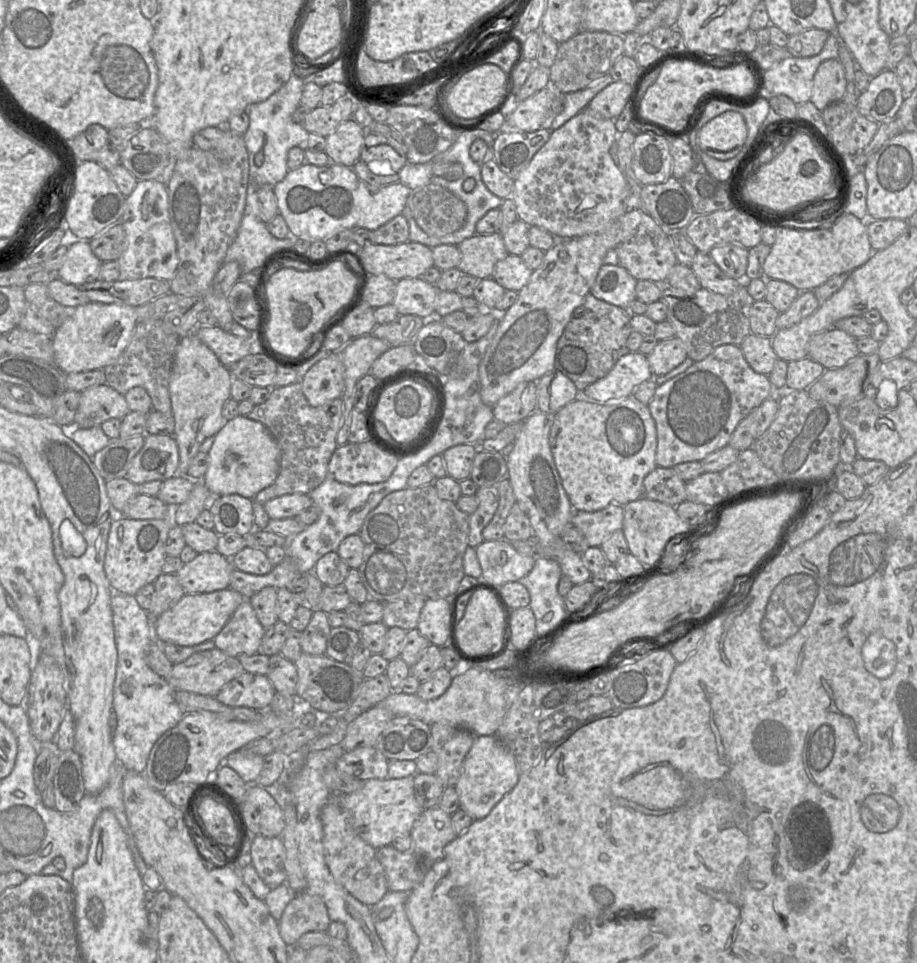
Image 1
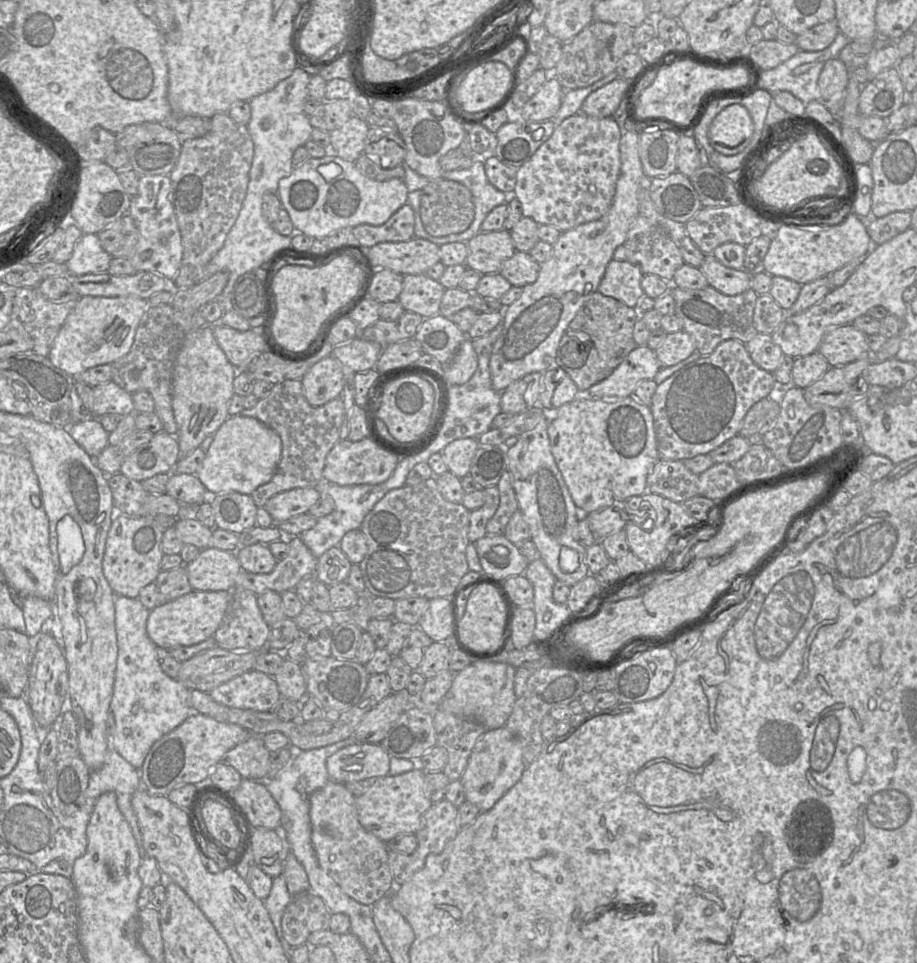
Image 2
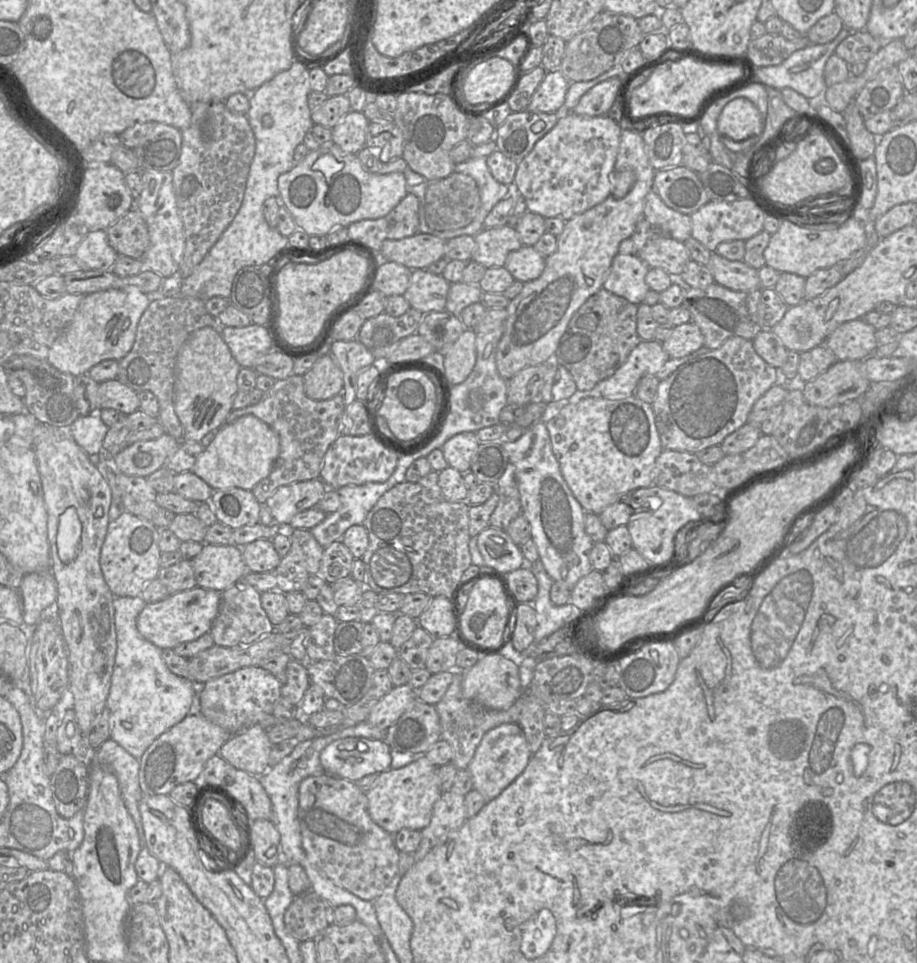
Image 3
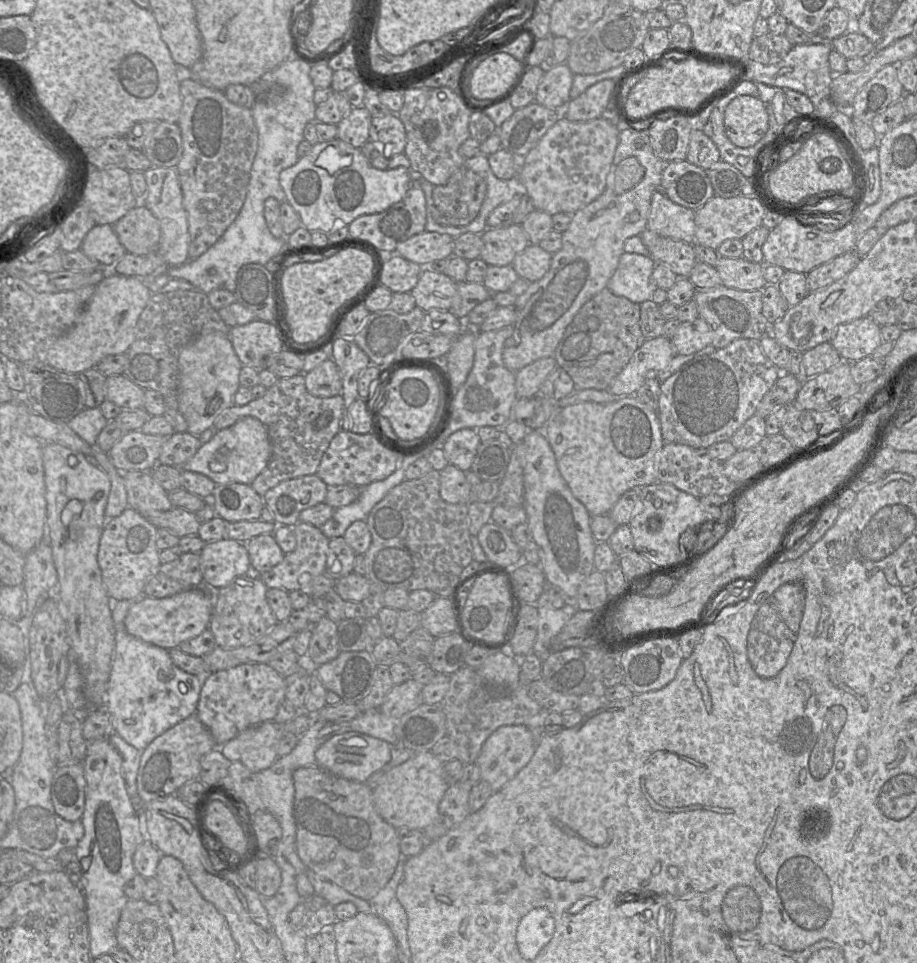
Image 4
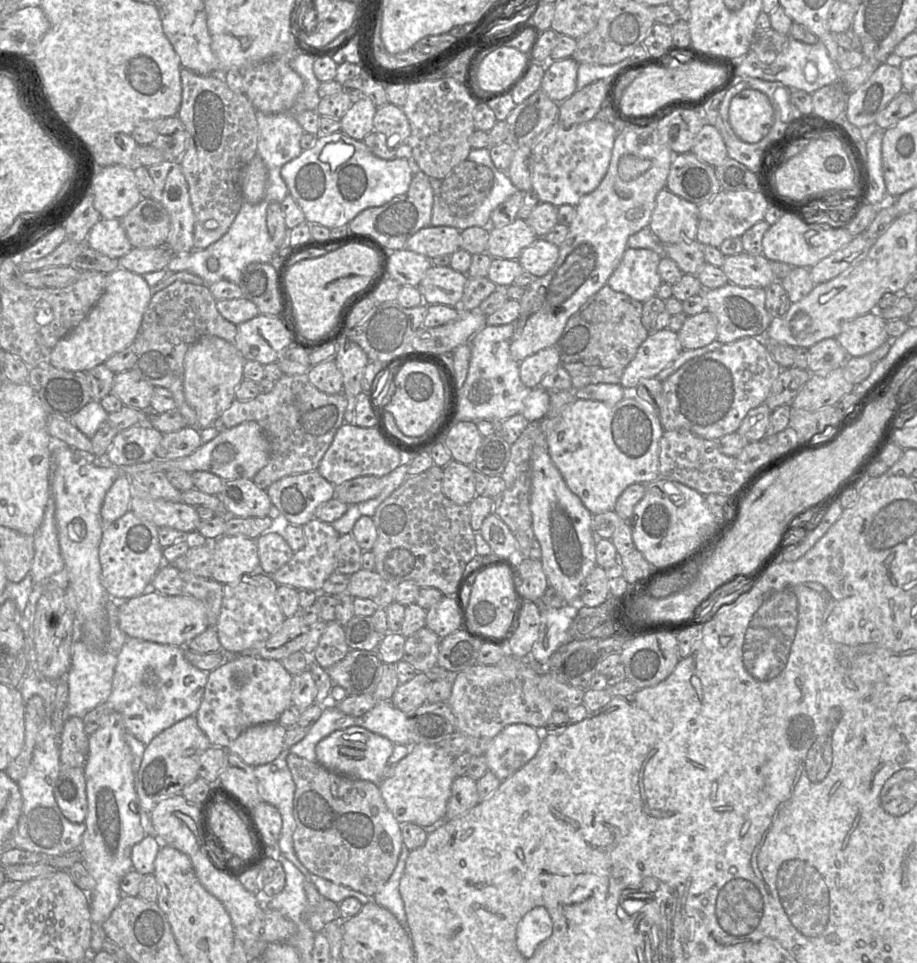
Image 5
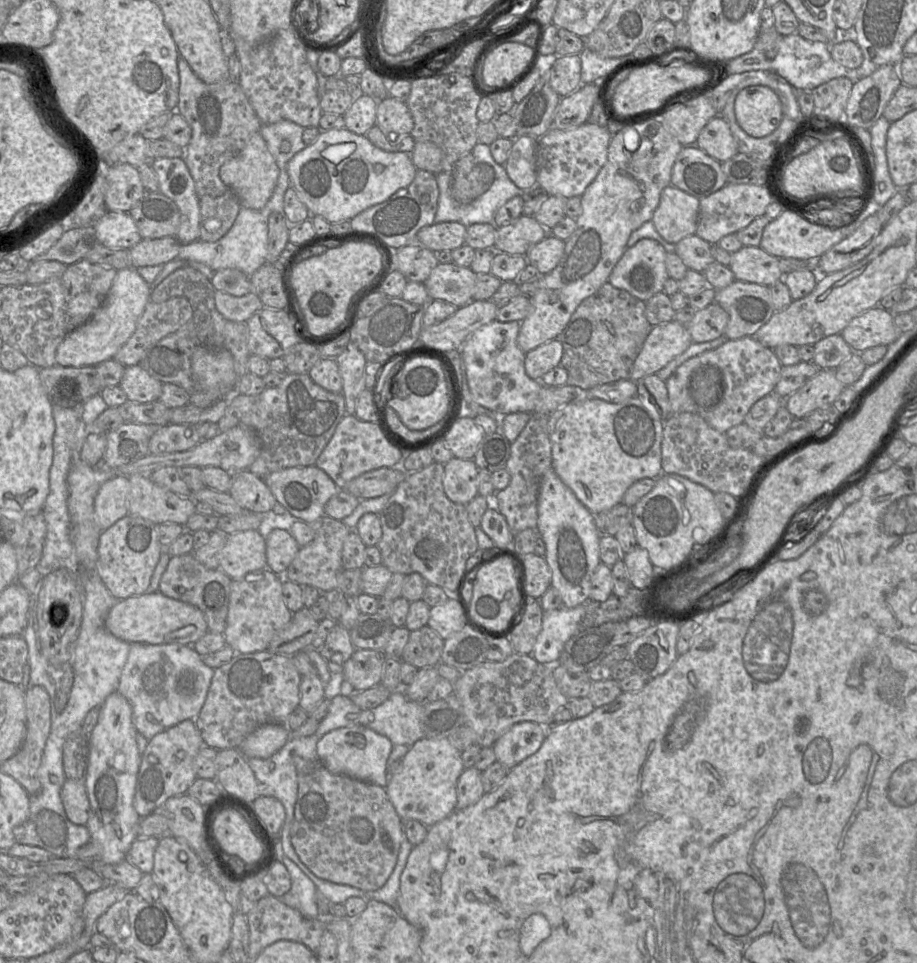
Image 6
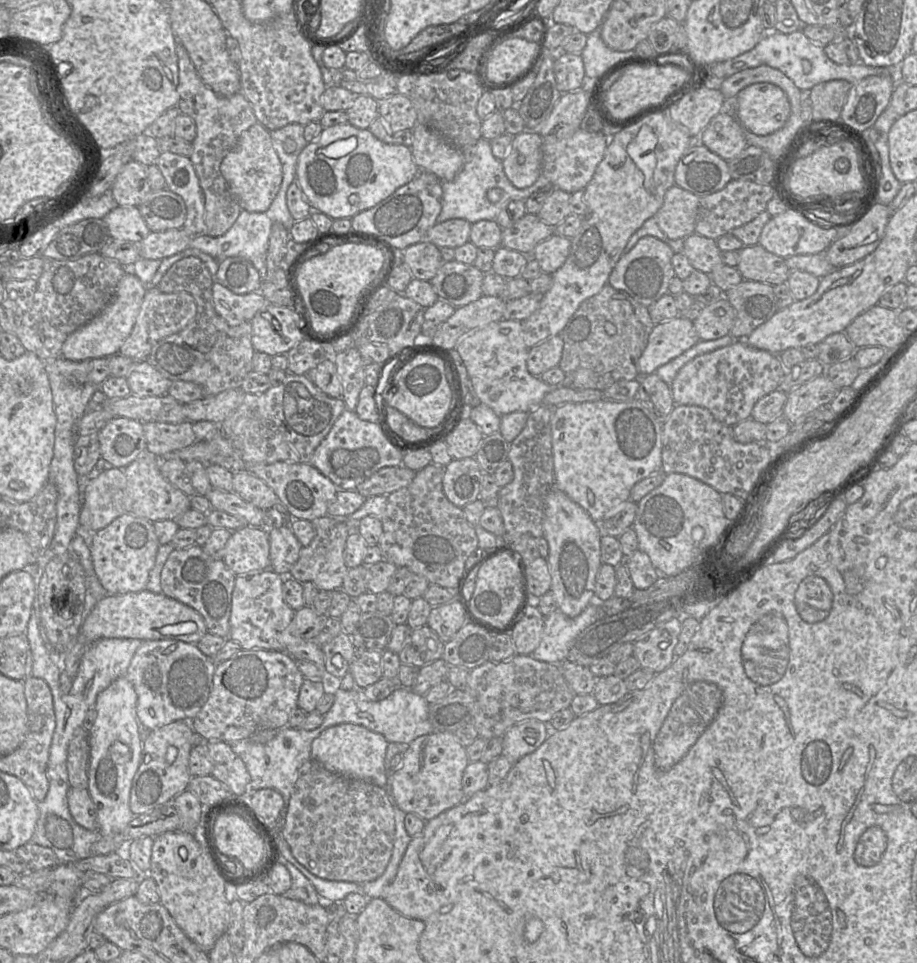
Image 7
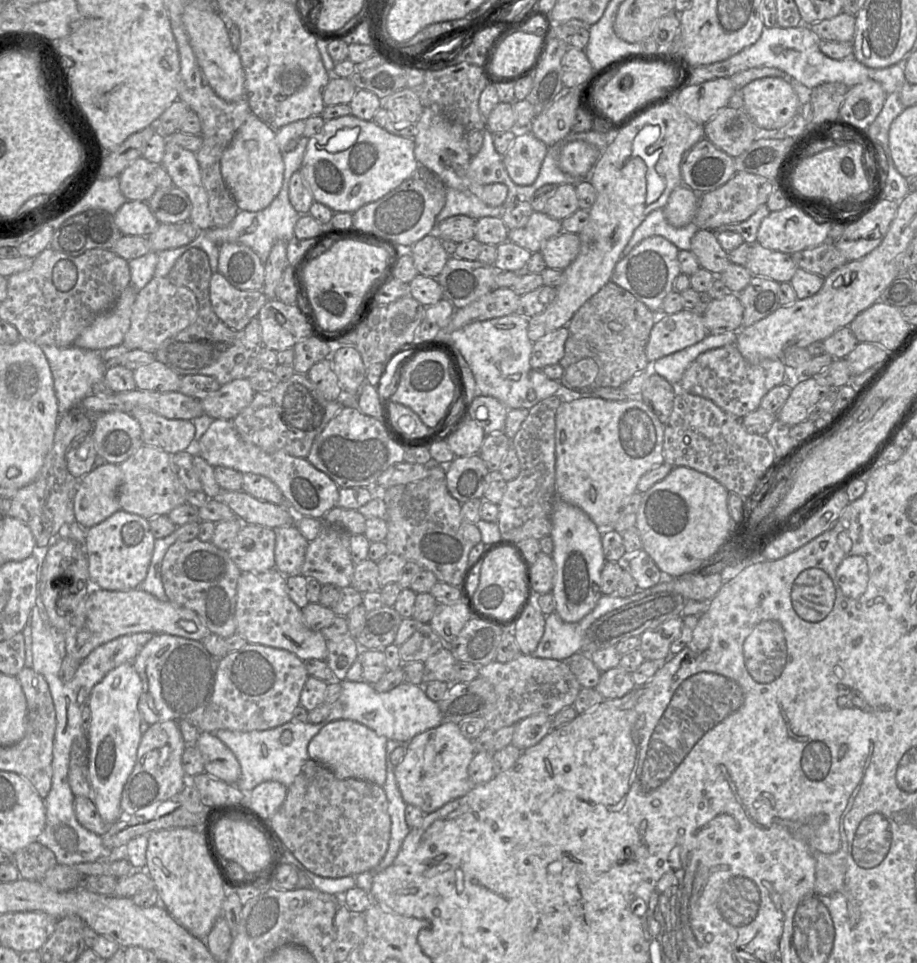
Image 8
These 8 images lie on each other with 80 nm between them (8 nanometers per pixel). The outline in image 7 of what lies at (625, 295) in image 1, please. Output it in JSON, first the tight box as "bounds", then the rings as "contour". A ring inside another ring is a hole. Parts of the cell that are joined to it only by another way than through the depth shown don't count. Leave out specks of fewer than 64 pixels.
{"bounds":[608,236,675,306],"contour":[[[654,236],[642,237],[627,253],[623,253],[613,268],[608,283],[625,291],[639,303],[650,306],[668,292],[670,280],[675,276],[672,265],[673,249]]]}

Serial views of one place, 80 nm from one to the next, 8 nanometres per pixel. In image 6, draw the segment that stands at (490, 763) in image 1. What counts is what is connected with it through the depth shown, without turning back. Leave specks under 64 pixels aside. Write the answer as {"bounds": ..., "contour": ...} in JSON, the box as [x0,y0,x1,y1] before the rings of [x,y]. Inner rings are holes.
{"bounds":[492,721,548,769],"contour":[[[532,721],[514,724],[492,745],[496,761],[512,769],[539,750],[548,731],[548,725]]]}

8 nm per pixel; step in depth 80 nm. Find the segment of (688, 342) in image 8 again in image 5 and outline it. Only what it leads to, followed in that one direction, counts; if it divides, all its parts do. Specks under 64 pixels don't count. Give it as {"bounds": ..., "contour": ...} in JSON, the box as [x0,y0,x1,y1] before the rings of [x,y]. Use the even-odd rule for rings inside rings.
{"bounds":[619,328,682,390],"contour":[[[664,328],[649,334],[624,369],[619,384],[625,390],[635,390],[641,380],[655,378],[682,350],[678,332]]]}

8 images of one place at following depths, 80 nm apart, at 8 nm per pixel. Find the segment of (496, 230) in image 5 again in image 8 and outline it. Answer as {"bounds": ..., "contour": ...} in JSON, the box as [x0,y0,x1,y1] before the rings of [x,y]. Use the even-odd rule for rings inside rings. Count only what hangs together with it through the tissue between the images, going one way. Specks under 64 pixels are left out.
{"bounds":[508,211,562,253],"contour":[[[533,211],[521,227],[509,230],[508,240],[533,253],[540,251],[546,240],[562,230],[560,220],[544,211]]]}

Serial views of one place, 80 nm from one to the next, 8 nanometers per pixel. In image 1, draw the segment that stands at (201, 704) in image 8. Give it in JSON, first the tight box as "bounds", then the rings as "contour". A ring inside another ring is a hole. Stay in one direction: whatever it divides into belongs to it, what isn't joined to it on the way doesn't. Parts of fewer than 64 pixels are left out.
{"bounds":[111,591,185,773],"contour":[[[113,591],[111,608],[118,652],[113,697],[113,711],[117,715],[117,727],[112,743],[116,758],[128,770],[143,773],[156,741],[175,727],[185,713],[175,701],[176,690],[146,663],[146,647],[154,638],[153,620],[148,612],[140,607],[135,596]]]}

